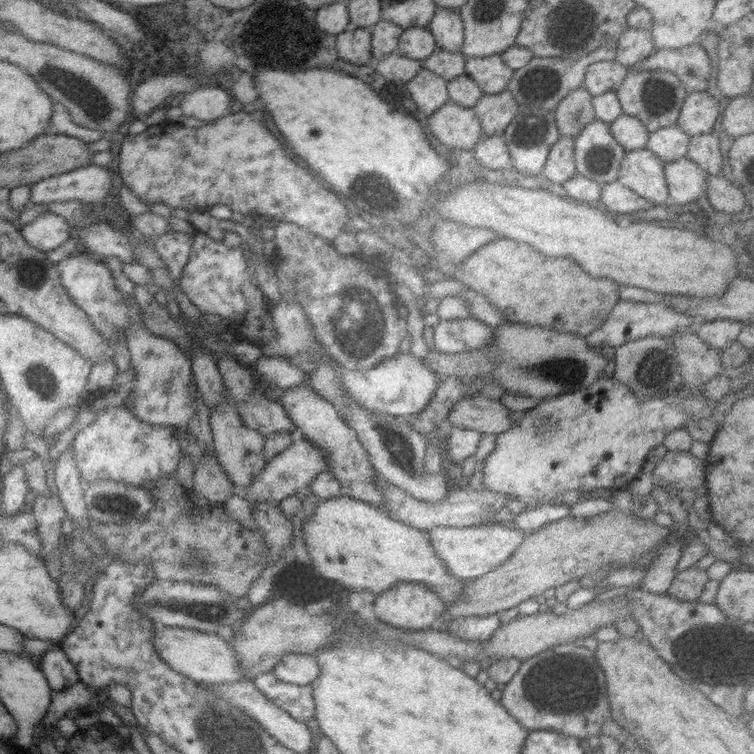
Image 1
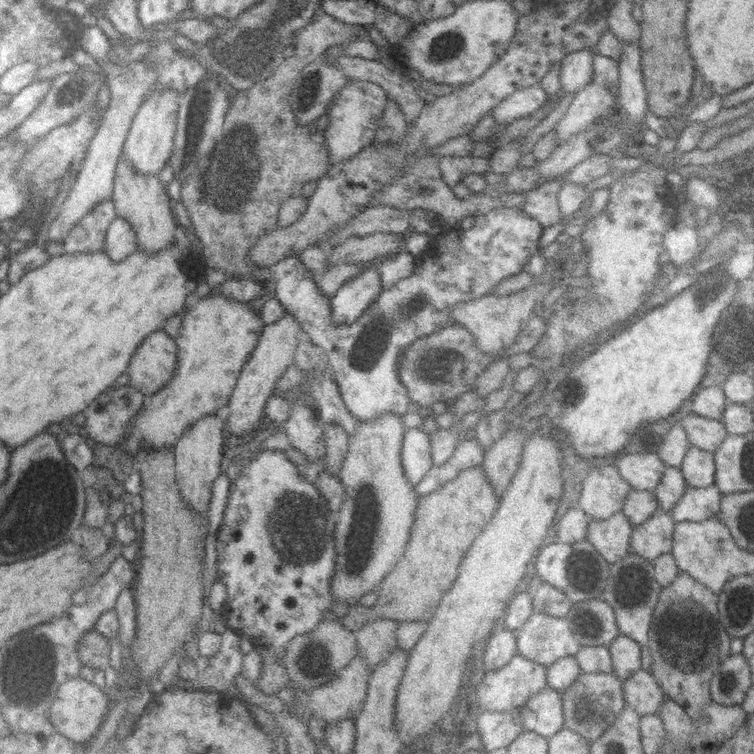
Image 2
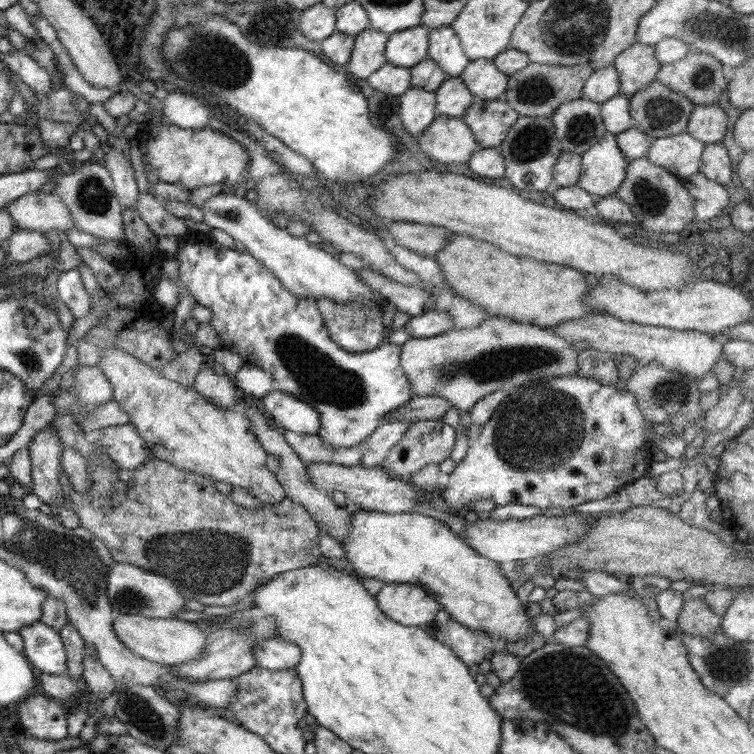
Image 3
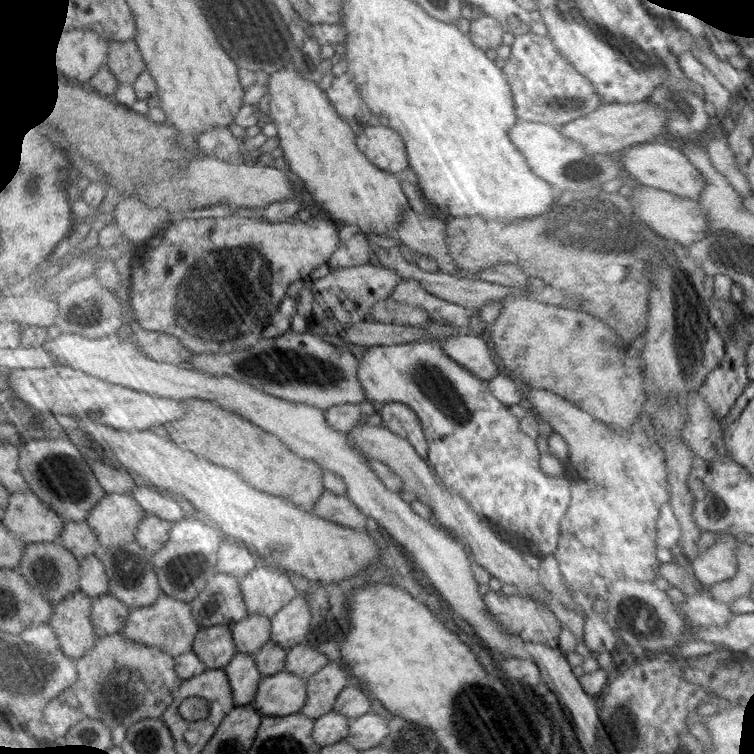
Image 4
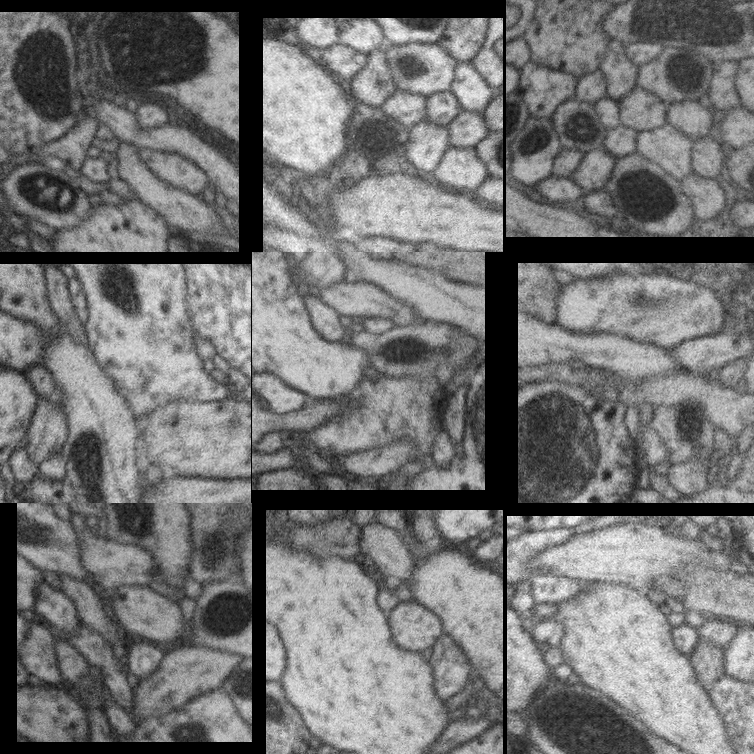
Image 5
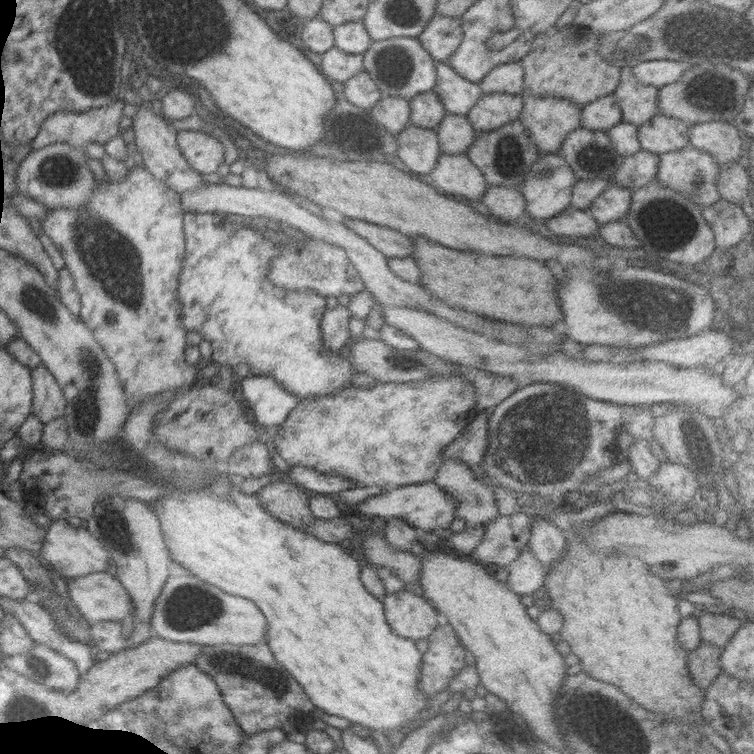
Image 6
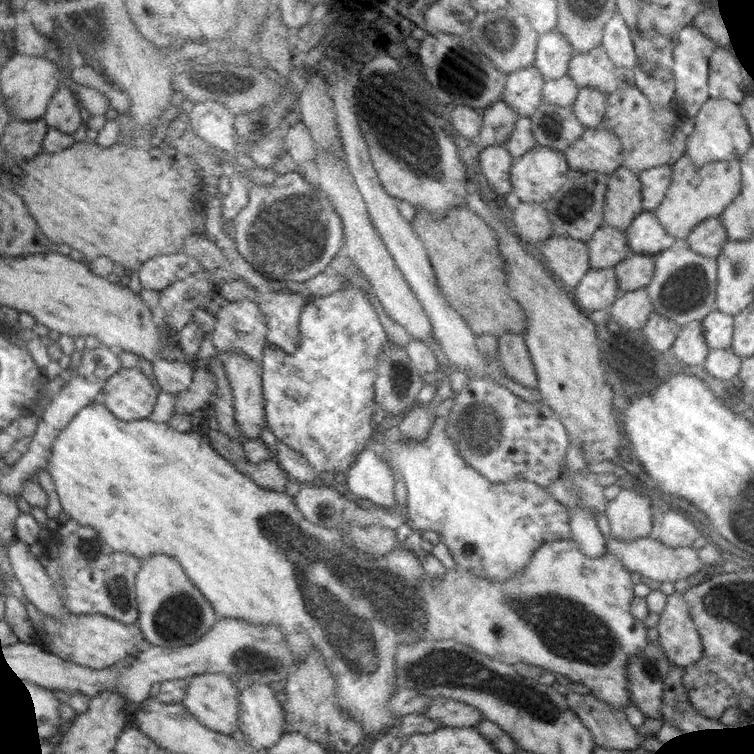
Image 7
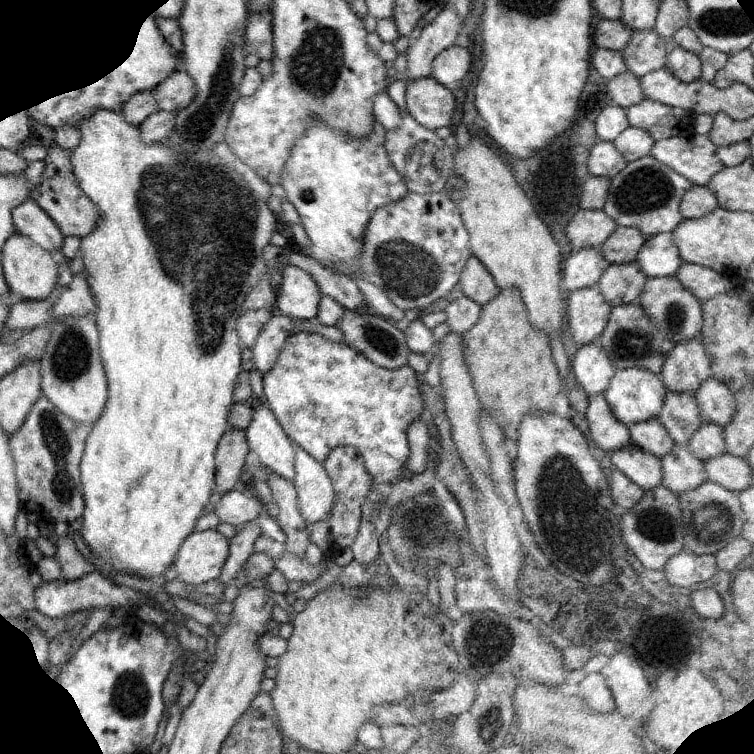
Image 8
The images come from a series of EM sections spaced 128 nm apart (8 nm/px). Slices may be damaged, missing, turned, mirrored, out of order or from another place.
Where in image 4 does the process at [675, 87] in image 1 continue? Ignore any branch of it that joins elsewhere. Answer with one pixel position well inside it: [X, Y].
[52, 569]

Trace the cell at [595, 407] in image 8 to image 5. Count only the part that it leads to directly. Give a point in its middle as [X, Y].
[558, 189]

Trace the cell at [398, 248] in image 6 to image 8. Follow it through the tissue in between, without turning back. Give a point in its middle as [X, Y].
[475, 284]

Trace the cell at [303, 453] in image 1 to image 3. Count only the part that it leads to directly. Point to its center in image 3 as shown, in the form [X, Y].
[254, 316]

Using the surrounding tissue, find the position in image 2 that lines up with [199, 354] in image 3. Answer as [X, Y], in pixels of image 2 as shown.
[433, 206]

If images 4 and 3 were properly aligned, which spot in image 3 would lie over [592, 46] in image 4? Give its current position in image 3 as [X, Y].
[227, 752]

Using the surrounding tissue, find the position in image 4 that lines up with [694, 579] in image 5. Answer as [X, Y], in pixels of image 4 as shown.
[113, 140]

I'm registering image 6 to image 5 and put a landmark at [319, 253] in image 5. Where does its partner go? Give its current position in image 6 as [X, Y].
[346, 256]

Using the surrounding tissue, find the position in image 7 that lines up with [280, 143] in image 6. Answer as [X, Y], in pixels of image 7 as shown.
[620, 424]

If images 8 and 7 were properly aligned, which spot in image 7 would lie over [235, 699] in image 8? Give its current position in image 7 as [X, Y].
[33, 267]

